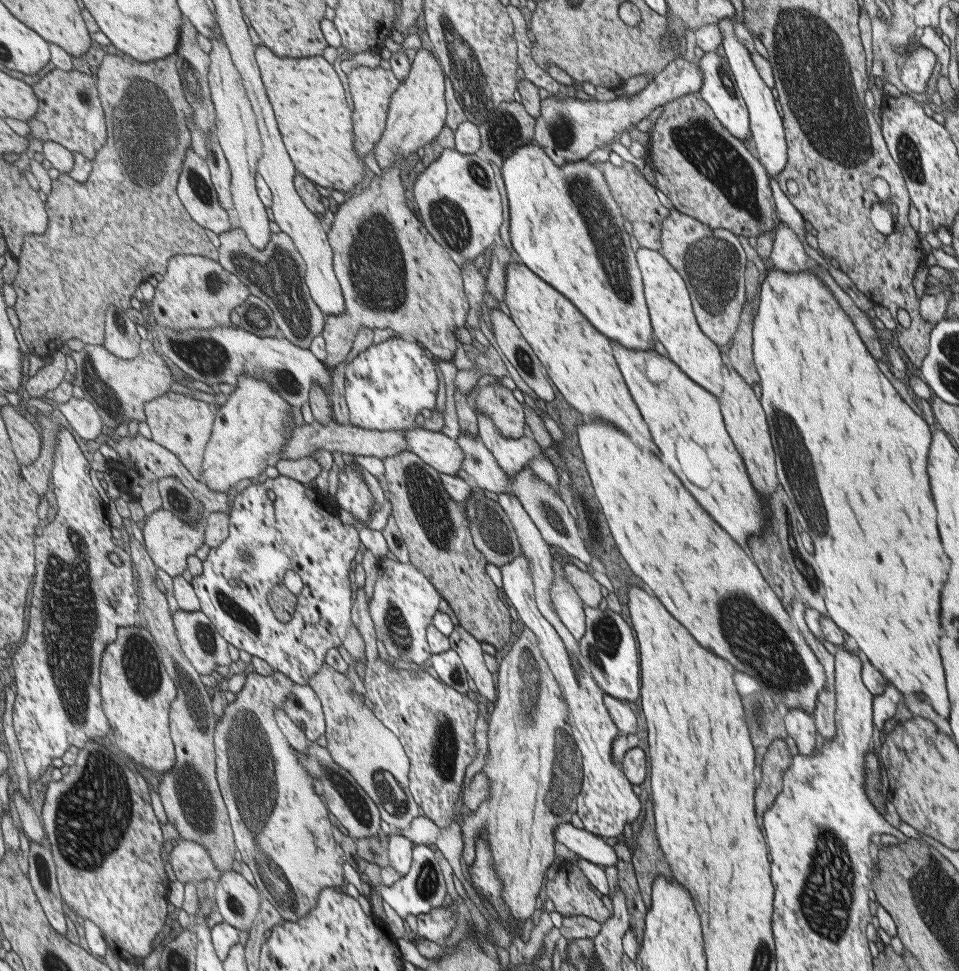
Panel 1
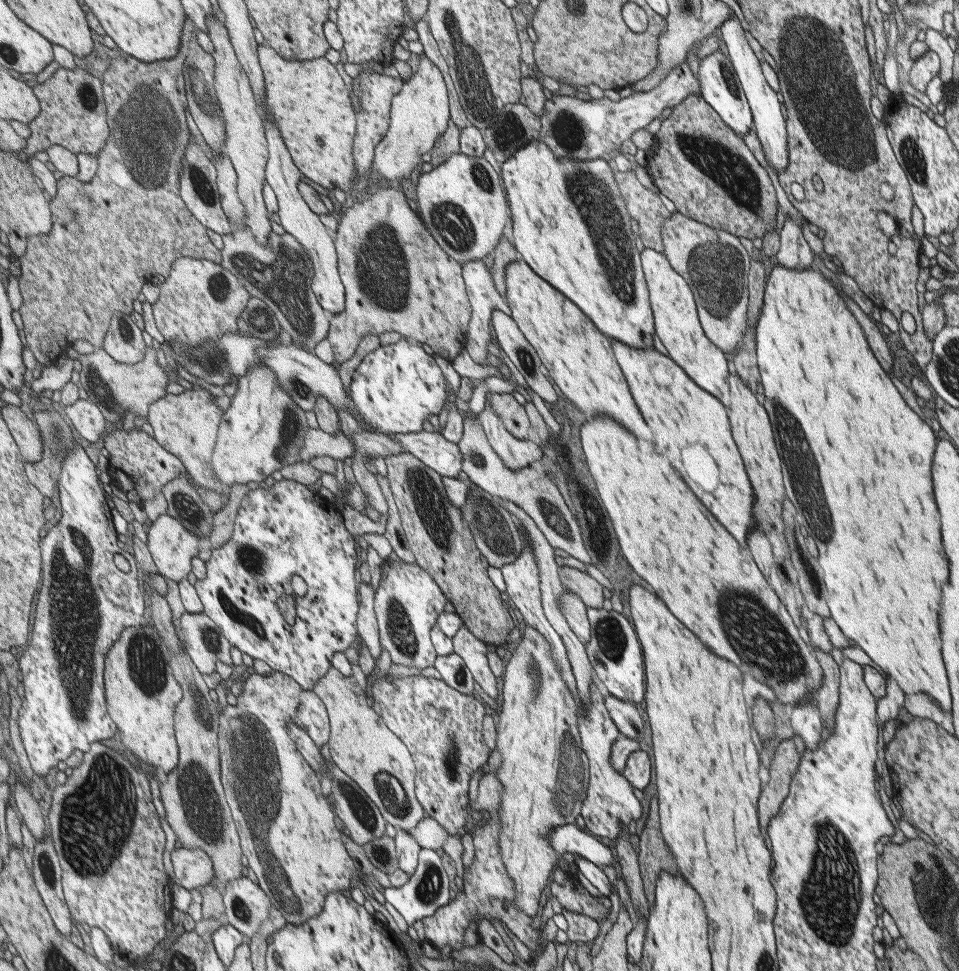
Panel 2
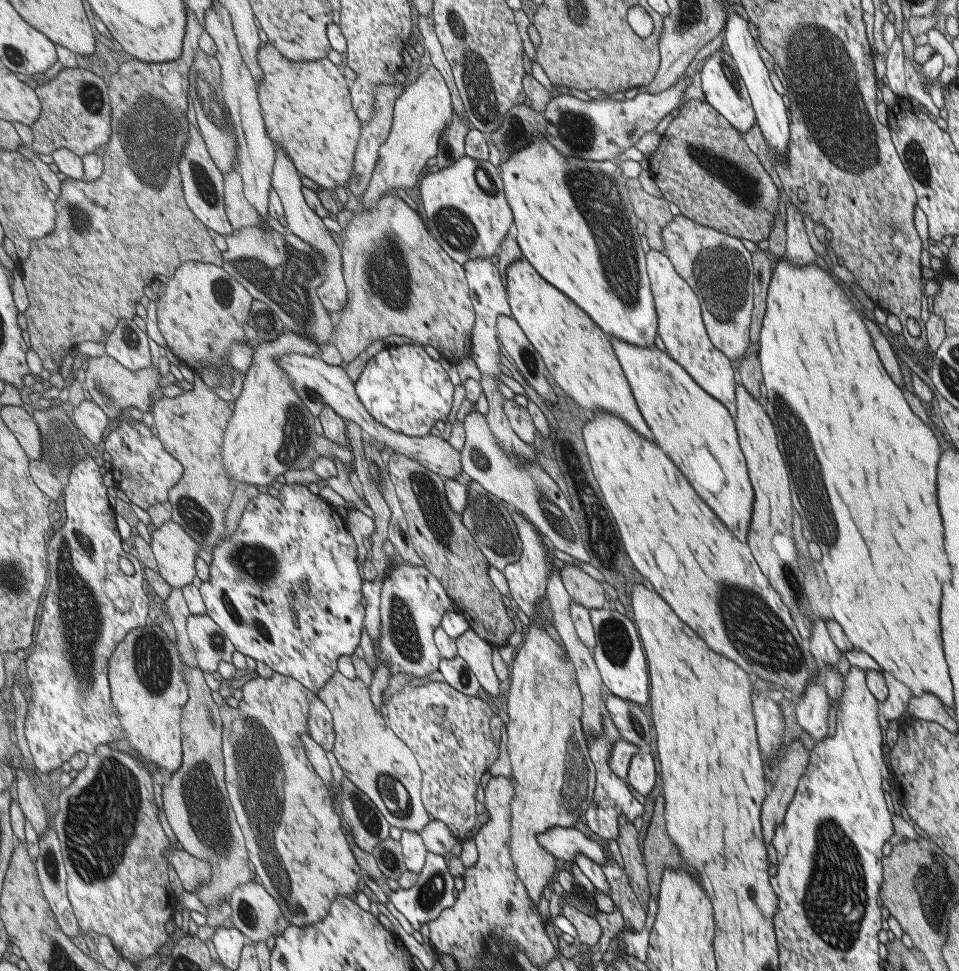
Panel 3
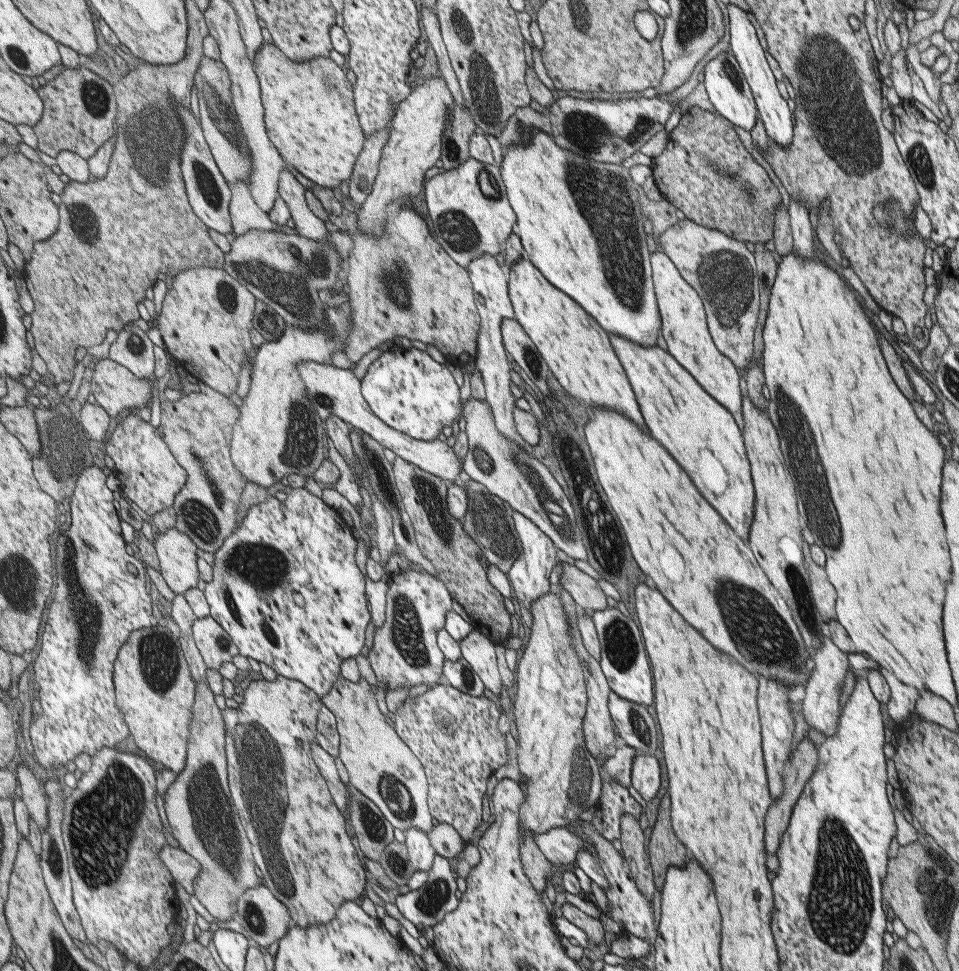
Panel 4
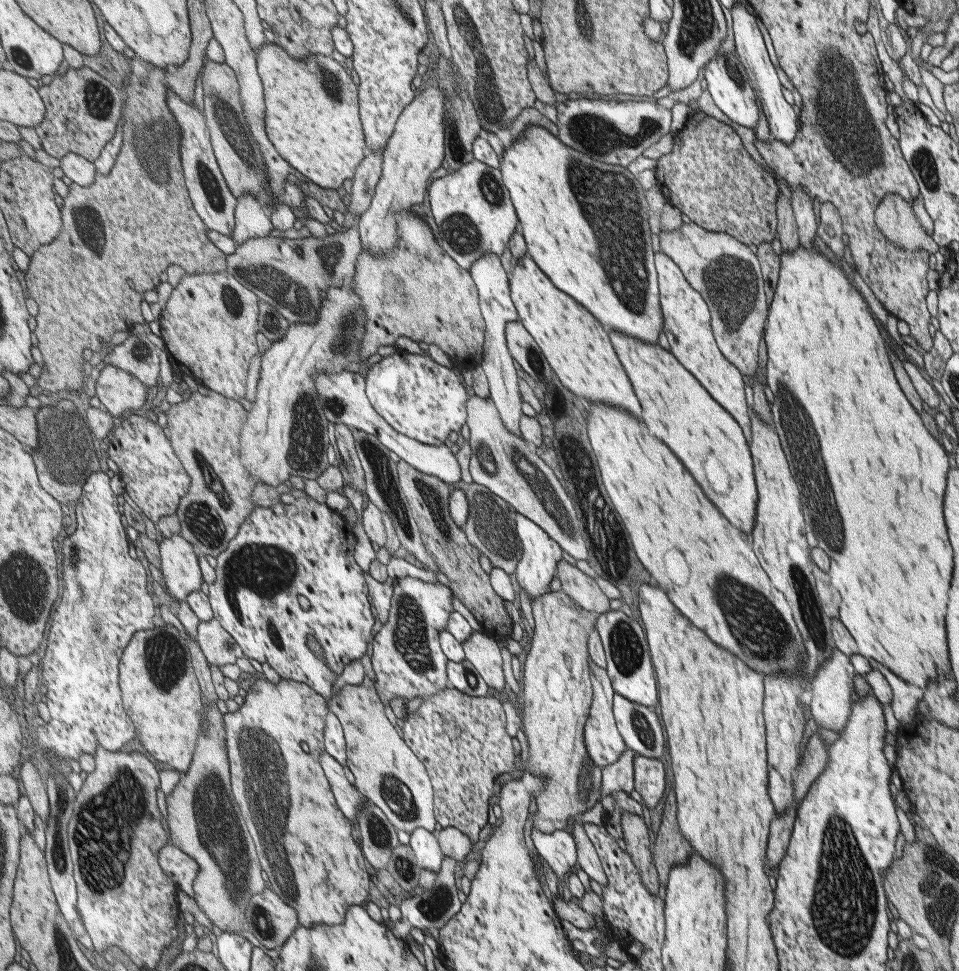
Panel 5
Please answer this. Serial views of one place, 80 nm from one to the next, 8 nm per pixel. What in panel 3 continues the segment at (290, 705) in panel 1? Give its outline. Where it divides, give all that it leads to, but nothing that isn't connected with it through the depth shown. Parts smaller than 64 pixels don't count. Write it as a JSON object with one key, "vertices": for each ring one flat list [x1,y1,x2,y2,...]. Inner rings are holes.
{"vertices":[[319,697,310,700,312,702,309,717,309,734,326,751,333,751,336,741,334,718,330,708]]}

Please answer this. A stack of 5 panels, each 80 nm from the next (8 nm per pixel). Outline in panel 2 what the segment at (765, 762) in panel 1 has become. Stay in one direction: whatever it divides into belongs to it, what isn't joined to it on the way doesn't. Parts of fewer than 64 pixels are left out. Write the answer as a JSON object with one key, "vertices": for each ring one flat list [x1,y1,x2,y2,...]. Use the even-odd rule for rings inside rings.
{"vertices":[[791,739,782,740,777,745,769,768,765,770,765,789,758,803,759,822,763,822,763,830,767,830,767,821,779,813,783,799,789,796,789,780,795,774,799,761,799,752]]}

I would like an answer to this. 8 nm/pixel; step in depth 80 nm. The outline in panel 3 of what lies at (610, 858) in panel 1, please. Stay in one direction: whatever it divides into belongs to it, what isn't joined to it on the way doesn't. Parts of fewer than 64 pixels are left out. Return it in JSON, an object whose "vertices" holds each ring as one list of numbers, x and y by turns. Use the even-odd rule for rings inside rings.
{"vertices":[[573,827,549,828,548,832,537,836,537,842,543,846,543,850,562,861,575,861,579,854,585,854,599,866,607,862,602,846]]}

